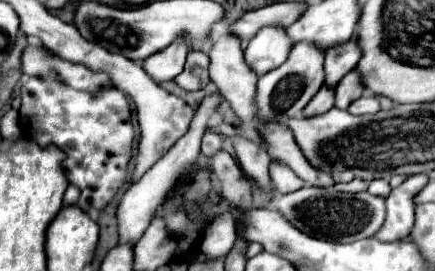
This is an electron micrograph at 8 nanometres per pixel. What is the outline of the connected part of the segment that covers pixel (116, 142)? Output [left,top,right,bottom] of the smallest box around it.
[19,75,135,215]

